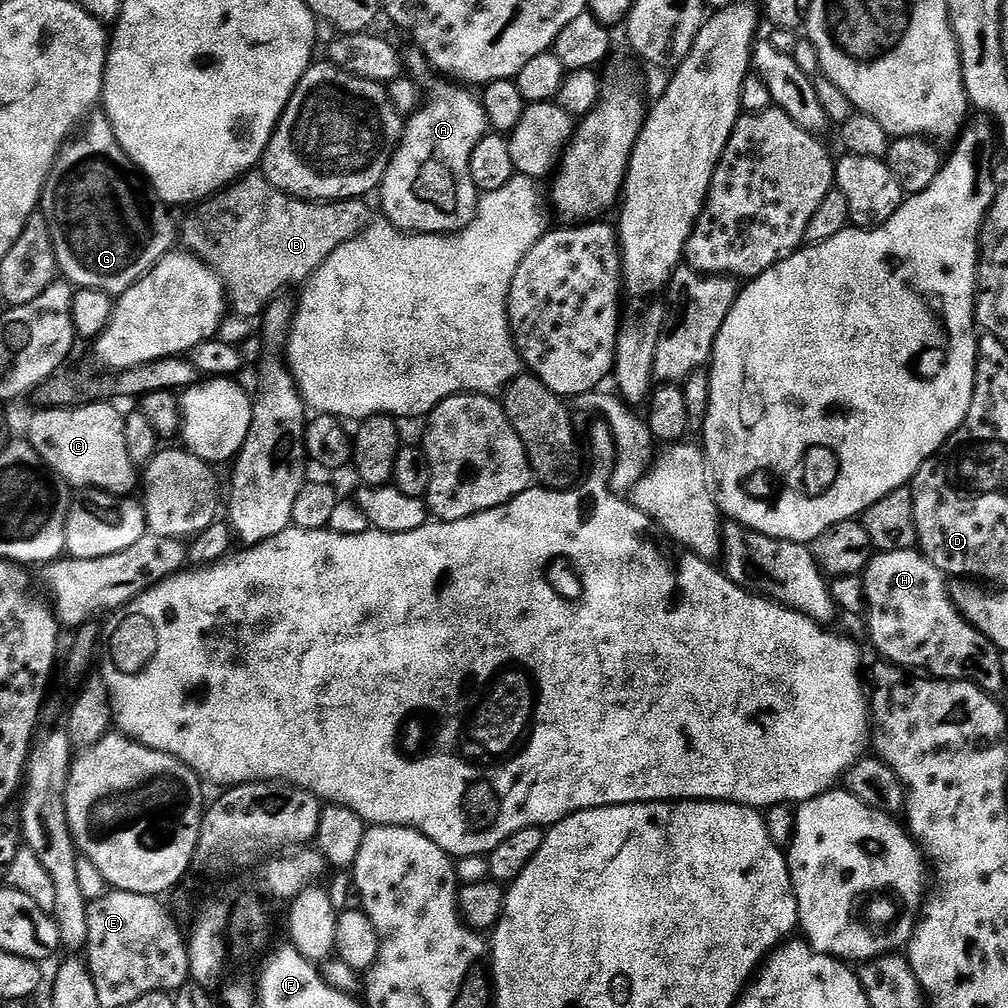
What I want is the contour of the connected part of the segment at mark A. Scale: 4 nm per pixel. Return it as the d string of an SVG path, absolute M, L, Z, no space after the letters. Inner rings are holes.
M452 86L456 88L440 88L436 93L431 93L430 99L413 116L407 117L404 125L404 136L400 139L400 144L396 147L396 152L392 156L390 166L384 175L384 181L380 183L378 189L378 197L380 196L380 204L384 207L383 219L387 223L399 228L402 232L410 232L413 234L451 234L461 232L466 226L470 226L472 219L476 217L476 206L478 203L478 193L474 182L470 178L470 154L474 146L489 131L488 119L486 118L486 110L480 105L479 99L475 95L471 96L469 89L464 86Z

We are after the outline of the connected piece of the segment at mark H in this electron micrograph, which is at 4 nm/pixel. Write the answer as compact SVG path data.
M913 550L911 552L881 552L873 555L869 560L867 568L862 573L862 608L865 614L864 620L868 623L868 640L876 647L878 655L884 659L889 665L895 666L901 670L909 670L908 668L917 668L917 673L927 674L929 677L937 680L965 680L971 684L976 684L984 692L989 694L1000 694L1004 688L1004 664L1000 661L1002 652L996 648L982 633L975 628L962 616L956 608L955 603L949 596L949 585L946 583L946 577L943 572L939 572L936 567L931 564L919 551Z

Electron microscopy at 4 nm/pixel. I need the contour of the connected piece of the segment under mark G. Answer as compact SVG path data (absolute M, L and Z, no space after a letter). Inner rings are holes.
M93 111L87 124L88 129L80 137L77 135L60 149L60 155L56 157L44 183L39 211L43 212L50 226L50 238L54 242L54 254L63 279L77 289L89 288L118 298L127 288L137 284L161 258L173 251L178 240L178 228L175 223L172 225L172 216L168 213L171 211L164 201L156 197L151 184L122 150L103 111Z

